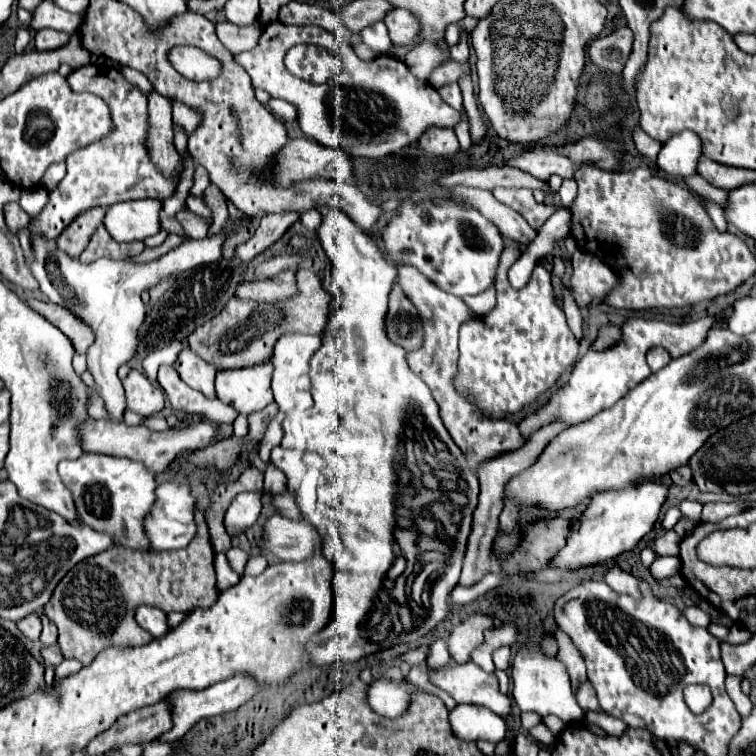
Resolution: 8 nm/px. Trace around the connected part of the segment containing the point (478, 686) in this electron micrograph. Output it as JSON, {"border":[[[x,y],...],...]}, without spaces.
{"border":[[[452,663],[438,669],[426,669],[432,685],[446,691],[456,703],[482,705],[496,715],[506,717],[510,713],[510,699],[498,691],[496,675],[488,675],[476,663]]]}

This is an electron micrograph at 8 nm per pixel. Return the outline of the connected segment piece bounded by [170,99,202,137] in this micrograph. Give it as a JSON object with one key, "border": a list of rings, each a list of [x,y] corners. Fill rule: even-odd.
{"border":[[[170,99],[170,103],[172,103],[172,122],[178,124],[178,127],[184,129],[184,133],[190,137],[192,135],[190,129],[192,127],[198,129],[198,125],[202,121],[200,113],[194,111],[194,109],[190,109],[182,101],[176,101],[176,99]]]}

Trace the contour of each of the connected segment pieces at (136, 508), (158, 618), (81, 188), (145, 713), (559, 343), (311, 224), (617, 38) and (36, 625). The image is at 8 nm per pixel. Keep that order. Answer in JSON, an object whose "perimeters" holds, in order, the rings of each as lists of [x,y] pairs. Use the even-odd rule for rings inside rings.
{"perimeters":[[[[80,455],[74,461],[60,461],[58,473],[64,485],[72,491],[80,519],[96,529],[108,533],[116,545],[134,551],[152,551],[144,531],[144,519],[156,501],[154,475],[138,461],[108,457],[108,455]]],[[[140,605],[140,607],[136,607],[134,617],[136,617],[136,623],[138,623],[142,629],[146,629],[152,637],[162,637],[164,633],[168,633],[166,615],[160,613],[160,609],[156,609],[156,607]]],[[[84,65],[80,69],[74,69],[66,77],[72,91],[88,91],[92,95],[102,97],[102,101],[110,107],[112,117],[112,131],[100,139],[94,141],[74,153],[68,155],[66,167],[68,173],[60,181],[60,185],[50,191],[50,201],[32,223],[30,229],[40,229],[46,237],[56,239],[62,229],[82,211],[104,205],[110,207],[114,203],[122,201],[134,201],[134,199],[168,199],[172,197],[172,181],[164,181],[152,165],[148,165],[148,153],[144,153],[144,133],[146,133],[146,115],[148,115],[148,99],[130,83],[126,83],[114,67],[108,65]]],[[[160,701],[144,709],[136,709],[120,717],[110,729],[94,737],[86,751],[90,755],[104,755],[108,749],[120,747],[124,743],[150,743],[162,733],[172,729],[172,719],[168,717],[168,703]]],[[[506,238],[503,240],[504,249],[496,271],[496,281],[494,281],[496,307],[486,315],[480,315],[480,317],[474,317],[472,321],[462,323],[460,361],[458,361],[458,375],[454,379],[456,391],[462,393],[472,405],[476,405],[484,417],[492,417],[492,419],[502,419],[506,417],[506,413],[520,413],[526,405],[538,401],[538,395],[554,387],[560,375],[578,357],[578,341],[566,323],[566,315],[562,307],[556,305],[548,271],[542,265],[536,265],[528,285],[524,289],[512,289],[508,285],[507,272],[522,252],[521,247],[513,241]]],[[[306,211],[300,215],[300,223],[308,229],[308,231],[316,231],[316,225],[320,225],[320,213],[316,211]]],[[[621,26],[611,34],[593,41],[589,46],[589,57],[600,69],[618,75],[626,65],[632,43],[633,32],[627,26]]],[[[34,613],[28,615],[28,617],[24,617],[24,619],[20,619],[16,625],[18,625],[20,633],[26,635],[28,639],[38,639],[38,637],[40,637],[42,625],[40,625],[40,619],[38,619]]]]}

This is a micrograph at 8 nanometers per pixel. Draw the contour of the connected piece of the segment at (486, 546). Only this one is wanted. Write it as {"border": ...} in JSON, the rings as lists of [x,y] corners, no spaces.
{"border":[[[554,421],[550,425],[544,425],[542,429],[538,429],[536,433],[532,433],[528,437],[528,441],[520,447],[520,449],[514,449],[514,451],[508,451],[508,453],[502,453],[494,459],[488,459],[484,463],[478,465],[476,469],[476,475],[478,475],[478,481],[480,481],[480,501],[478,501],[478,507],[476,507],[476,513],[474,513],[474,523],[472,523],[472,533],[470,533],[470,539],[468,539],[468,551],[466,551],[466,557],[464,557],[464,569],[462,569],[462,575],[460,575],[460,581],[458,585],[464,585],[464,587],[470,587],[470,585],[476,585],[484,579],[484,575],[492,573],[494,571],[494,563],[492,563],[492,543],[496,539],[496,533],[498,533],[498,517],[502,513],[502,507],[504,507],[504,491],[506,491],[506,485],[516,477],[520,475],[526,467],[530,467],[536,457],[542,453],[542,449],[558,435],[562,433],[564,429],[568,429],[570,425],[564,423],[564,421]]]}

